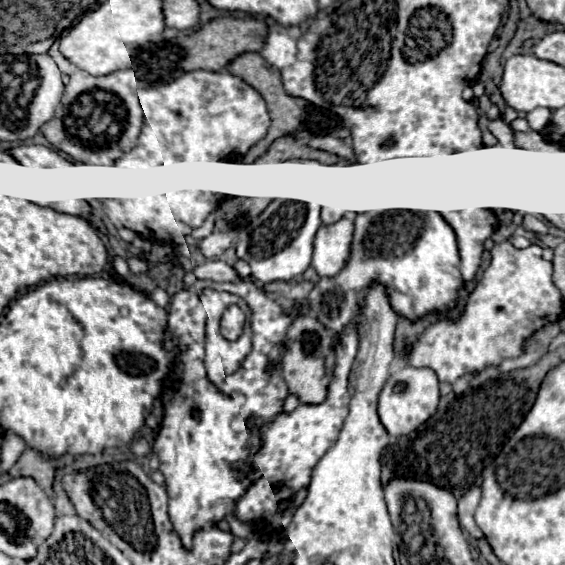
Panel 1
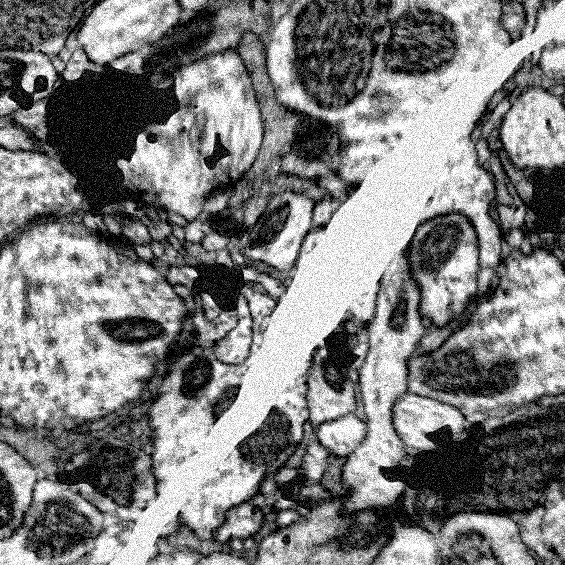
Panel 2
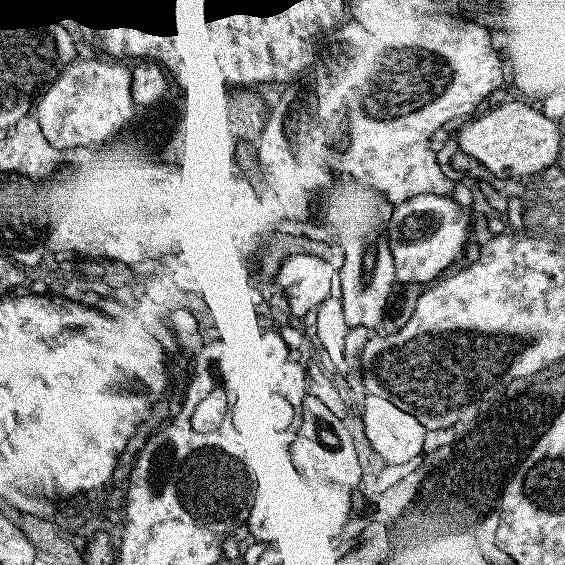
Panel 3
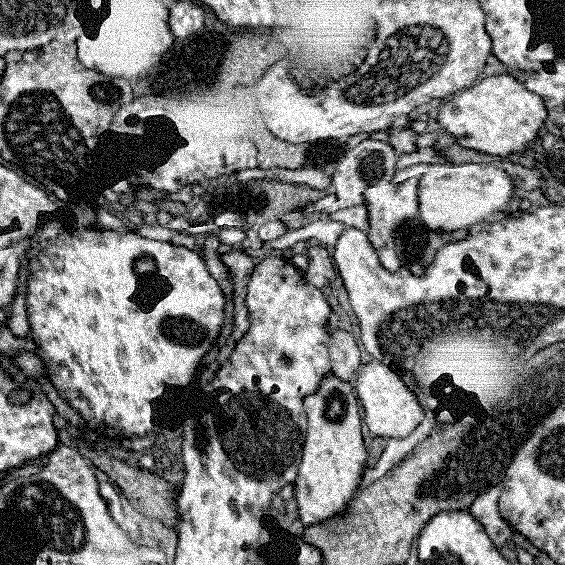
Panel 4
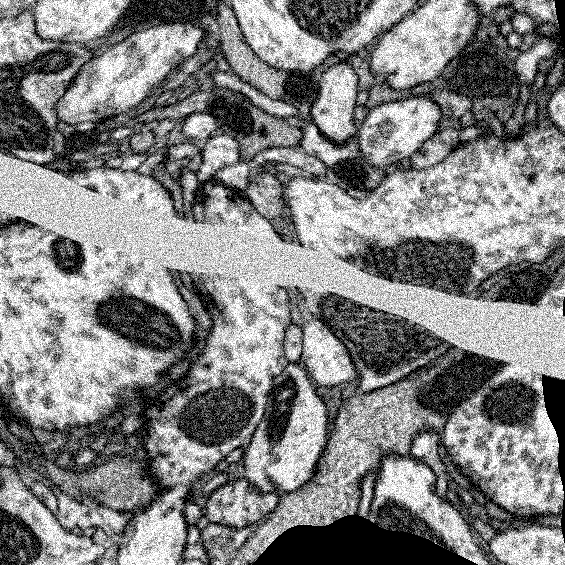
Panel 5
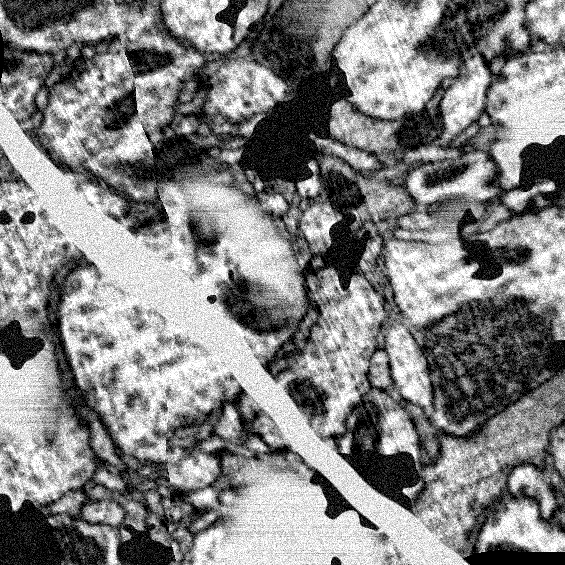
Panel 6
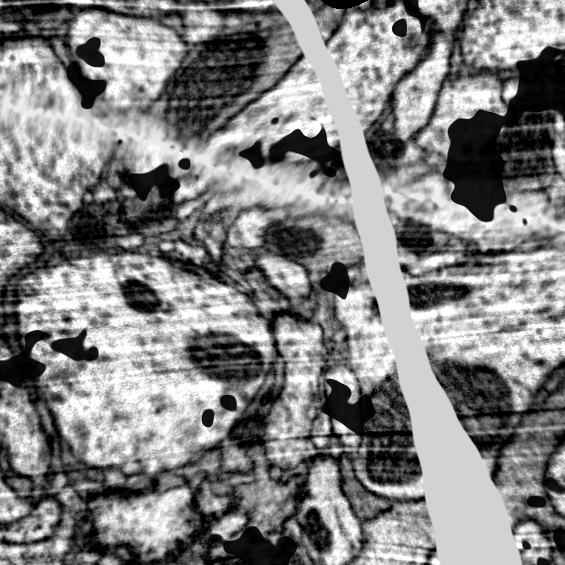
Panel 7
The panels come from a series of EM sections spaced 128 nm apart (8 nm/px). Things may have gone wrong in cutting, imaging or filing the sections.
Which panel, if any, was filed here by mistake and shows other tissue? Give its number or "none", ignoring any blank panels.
none

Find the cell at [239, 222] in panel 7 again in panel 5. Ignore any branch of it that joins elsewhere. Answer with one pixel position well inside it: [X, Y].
[201, 126]

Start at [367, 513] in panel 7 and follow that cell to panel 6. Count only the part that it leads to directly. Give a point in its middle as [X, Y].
[429, 435]

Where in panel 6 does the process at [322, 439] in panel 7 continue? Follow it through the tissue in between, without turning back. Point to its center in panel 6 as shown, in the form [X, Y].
[379, 375]

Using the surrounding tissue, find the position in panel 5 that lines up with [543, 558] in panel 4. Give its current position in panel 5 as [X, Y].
[482, 504]

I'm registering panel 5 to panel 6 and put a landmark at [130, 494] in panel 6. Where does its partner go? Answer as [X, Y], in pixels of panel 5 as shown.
[48, 471]

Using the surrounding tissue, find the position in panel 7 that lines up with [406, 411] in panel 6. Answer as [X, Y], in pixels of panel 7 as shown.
[345, 455]

